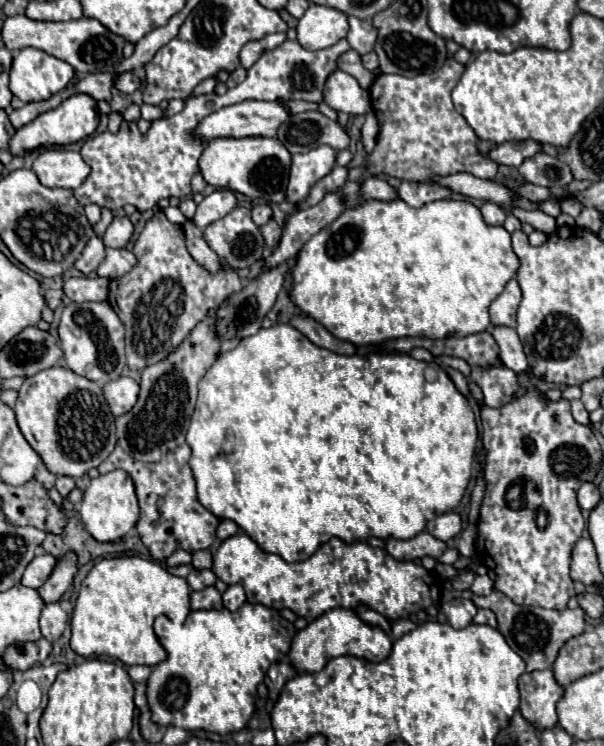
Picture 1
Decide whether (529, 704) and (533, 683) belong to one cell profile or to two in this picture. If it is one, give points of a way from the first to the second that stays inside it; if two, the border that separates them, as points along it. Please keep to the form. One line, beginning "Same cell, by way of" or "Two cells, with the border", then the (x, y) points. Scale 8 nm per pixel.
Same cell, by way of (529, 693)

